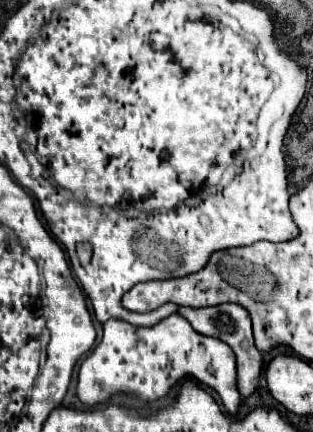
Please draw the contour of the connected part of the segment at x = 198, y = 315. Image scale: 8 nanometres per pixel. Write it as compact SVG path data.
M225 303L225 305L217 305L217 307L203 307L203 309L193 309L193 307L179 307L179 315L185 317L193 329L201 335L209 335L209 337L217 337L221 341L225 341L237 355L237 377L239 377L239 393L243 397L249 397L251 393L257 391L259 387L259 377L261 377L261 369L263 369L263 353L257 351L255 343L253 343L253 333L251 333L251 319L249 313L245 309L241 309L239 305L233 303Z

